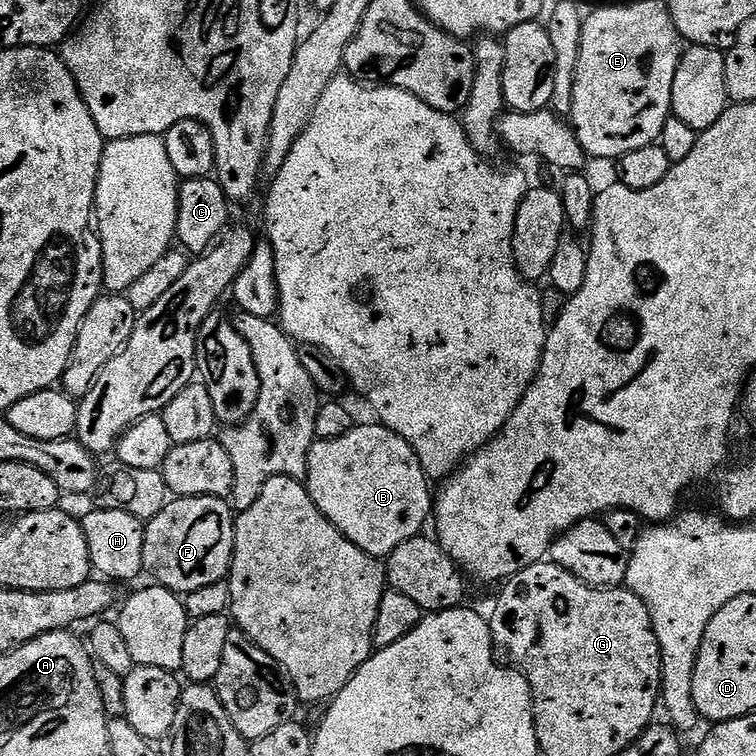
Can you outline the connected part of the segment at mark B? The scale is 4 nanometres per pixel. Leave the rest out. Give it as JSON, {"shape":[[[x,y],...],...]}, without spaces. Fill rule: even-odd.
{"shape":[[[357,423],[346,434],[329,440],[315,439],[308,455],[308,475],[306,487],[314,506],[318,506],[327,520],[342,533],[354,546],[358,546],[368,556],[387,558],[402,542],[421,535],[425,531],[424,523],[429,523],[434,512],[434,492],[428,476],[416,457],[416,451],[410,447],[394,430],[384,424]]]}

